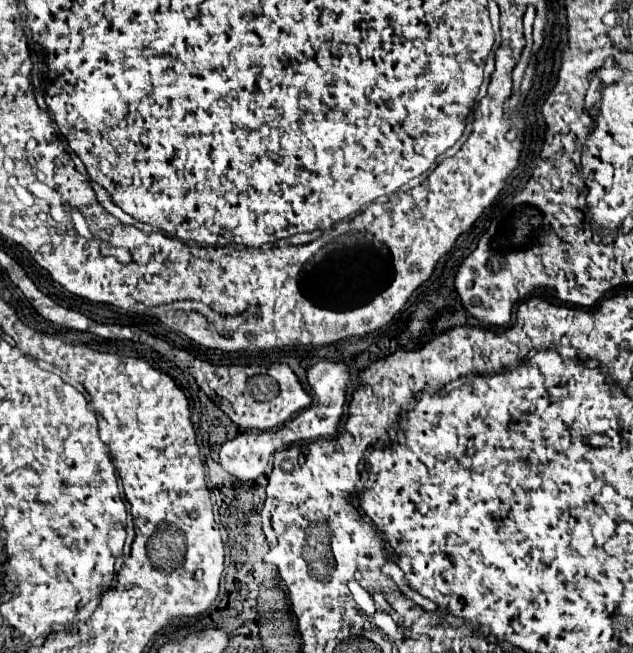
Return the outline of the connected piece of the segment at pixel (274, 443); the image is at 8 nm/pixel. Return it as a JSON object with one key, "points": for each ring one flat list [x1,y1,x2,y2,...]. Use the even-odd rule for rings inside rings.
{"points":[[288,426,272,432,242,432,222,444,220,464,238,480,256,480,272,466,272,456,288,440,286,432]]}

